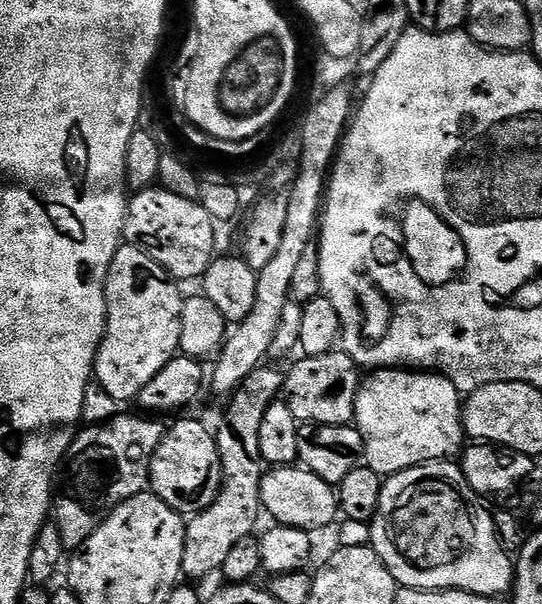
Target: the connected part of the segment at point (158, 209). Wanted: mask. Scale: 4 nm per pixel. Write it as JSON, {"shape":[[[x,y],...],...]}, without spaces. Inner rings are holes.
{"shape":[[[163,187],[142,189],[131,194],[124,220],[123,240],[129,245],[147,249],[152,258],[177,282],[203,278],[217,256],[217,222],[199,201],[182,199]]]}

